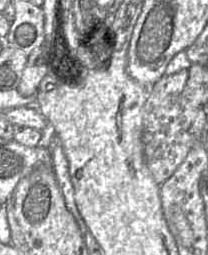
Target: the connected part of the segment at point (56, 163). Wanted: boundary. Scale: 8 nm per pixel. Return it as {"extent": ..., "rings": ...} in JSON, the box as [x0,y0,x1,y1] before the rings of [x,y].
{"extent":[40,132,88,235],"rings":[[[51,132],[44,134],[44,139],[40,145],[49,148],[51,151],[52,168],[64,197],[65,205],[74,216],[81,233],[84,235],[88,231],[88,228],[75,203],[74,188],[70,178],[68,160],[62,145],[52,136]]]}

